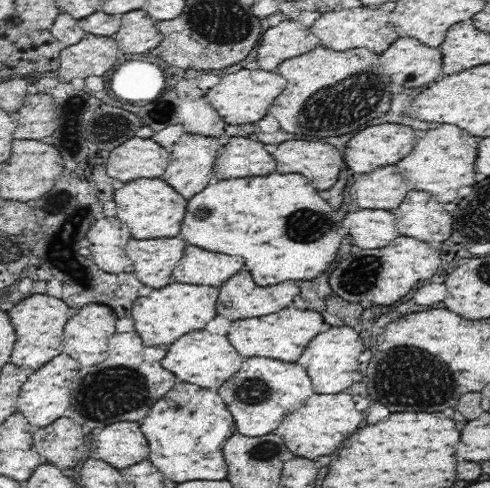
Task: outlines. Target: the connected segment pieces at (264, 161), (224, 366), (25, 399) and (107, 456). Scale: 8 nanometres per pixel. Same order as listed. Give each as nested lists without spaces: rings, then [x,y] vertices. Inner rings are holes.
[[[230,137],[222,146],[214,163],[213,173],[218,180],[265,177],[276,173],[273,155],[264,149],[264,143],[255,137]]]
[[[198,330],[184,334],[168,348],[162,366],[174,373],[179,382],[195,384],[214,391],[220,388],[235,372],[240,370],[245,357],[240,356],[235,348],[230,346],[227,336],[210,334],[208,330]]]
[[[59,354],[42,368],[33,371],[21,386],[21,391],[16,401],[18,412],[22,413],[32,426],[39,428],[52,424],[58,418],[66,416],[65,412],[70,406],[71,386],[78,384],[72,378],[74,378],[78,370],[80,370],[80,366],[78,366],[76,360],[72,360],[68,354]]]
[[[114,422],[92,432],[90,457],[119,471],[146,460],[148,452],[150,448],[138,422]]]

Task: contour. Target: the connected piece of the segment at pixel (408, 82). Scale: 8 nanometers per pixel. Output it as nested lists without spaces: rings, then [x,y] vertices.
[[[398,38],[382,56],[380,56],[380,62],[386,70],[386,74],[390,76],[392,82],[401,84],[403,87],[418,88],[418,86],[428,86],[432,84],[440,70],[442,70],[442,54],[438,48],[430,48],[430,46],[424,46],[422,42],[414,40],[414,38]]]

